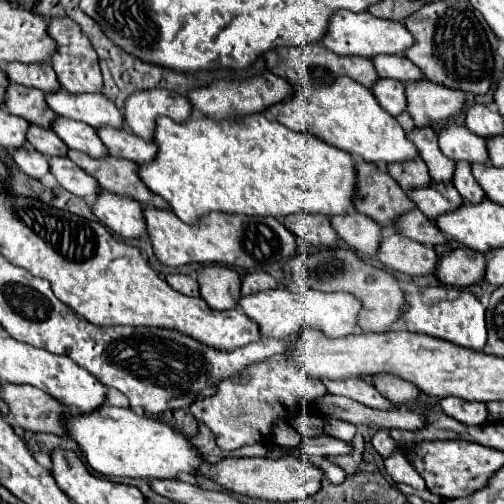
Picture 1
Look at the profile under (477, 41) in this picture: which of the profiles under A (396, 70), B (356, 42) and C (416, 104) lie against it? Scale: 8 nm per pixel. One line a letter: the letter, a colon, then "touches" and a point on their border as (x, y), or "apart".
A: touches (414, 64)
B: touches (410, 34)
C: touches (446, 86)

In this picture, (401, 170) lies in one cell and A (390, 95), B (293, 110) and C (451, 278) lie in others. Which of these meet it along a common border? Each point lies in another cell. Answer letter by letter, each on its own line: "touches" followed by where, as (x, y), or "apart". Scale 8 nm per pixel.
A: apart
B: touches (400, 161)
C: apart

